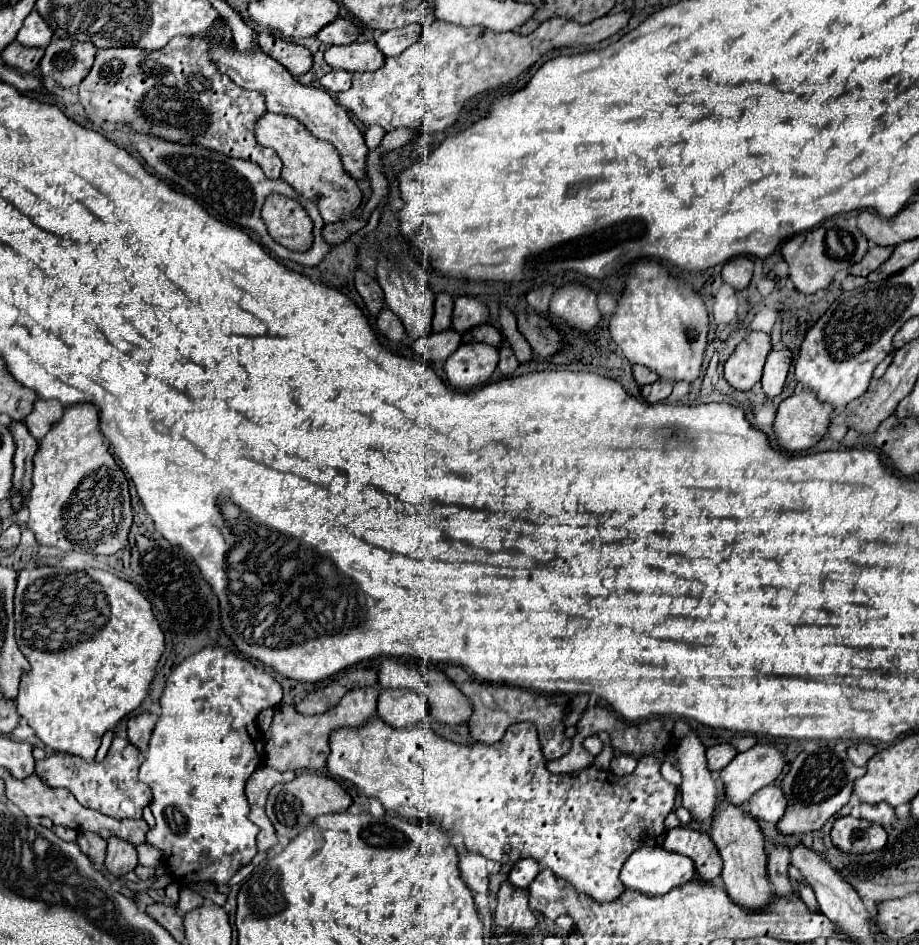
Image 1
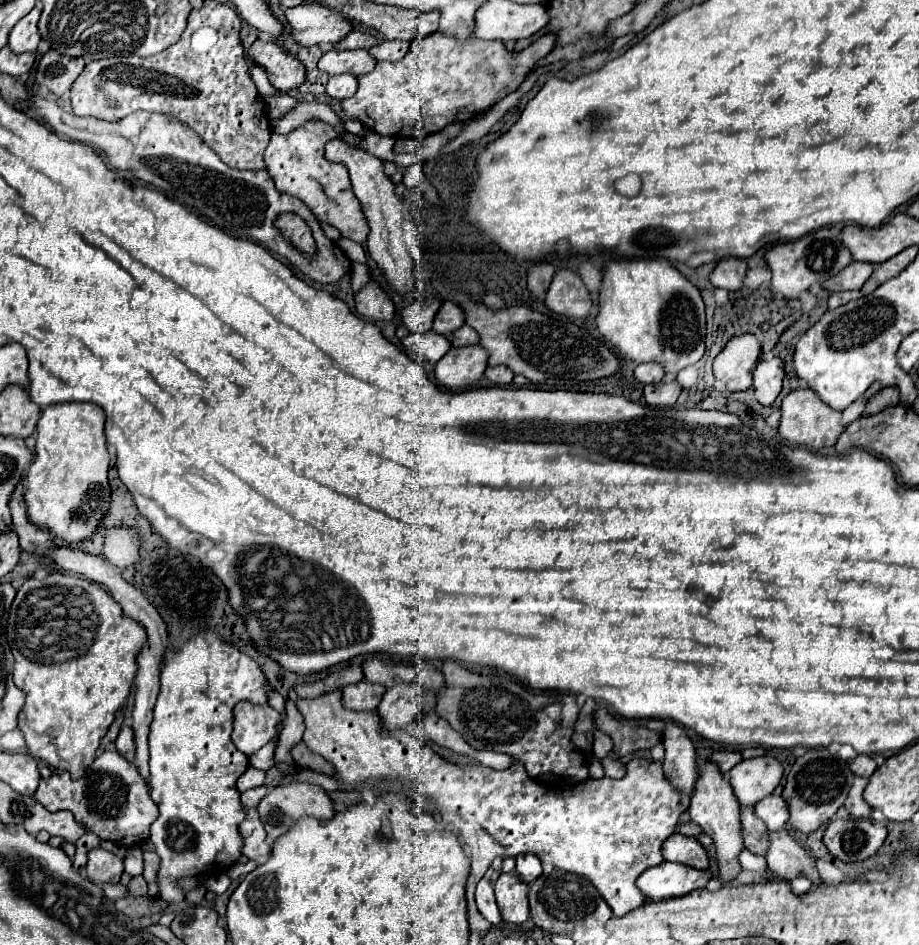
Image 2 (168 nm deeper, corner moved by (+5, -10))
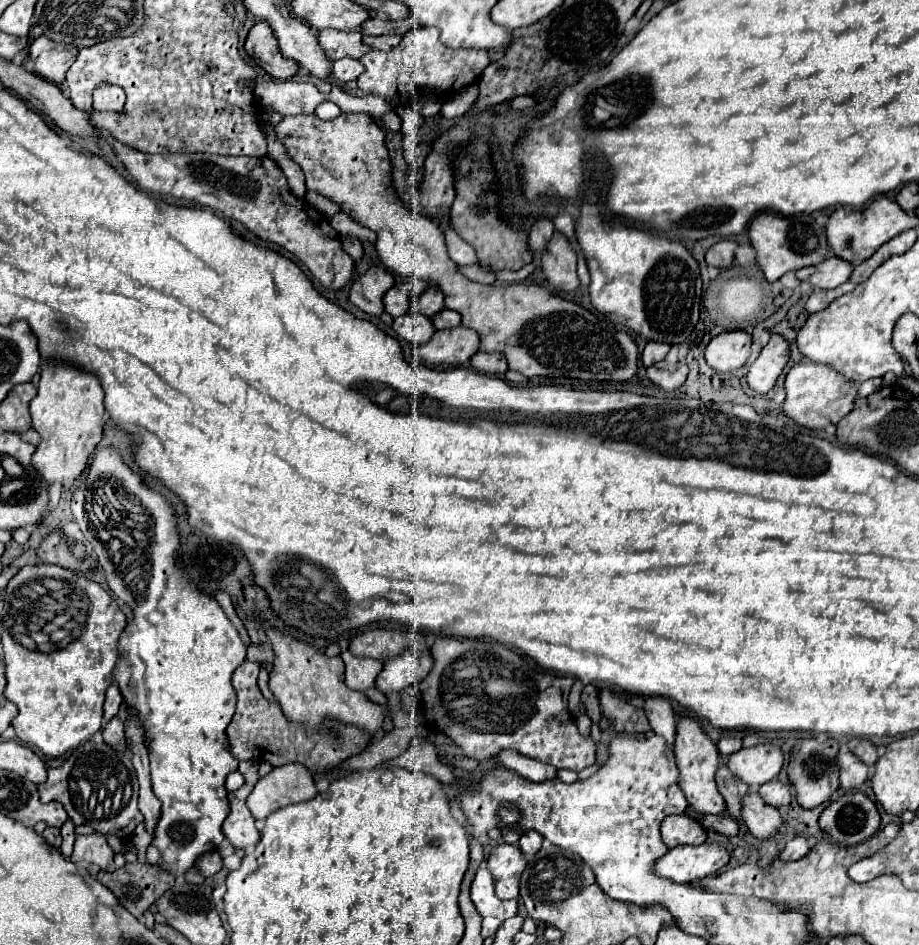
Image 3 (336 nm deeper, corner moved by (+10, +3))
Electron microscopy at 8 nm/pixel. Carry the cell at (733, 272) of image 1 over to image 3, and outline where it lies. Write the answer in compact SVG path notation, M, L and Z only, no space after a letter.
M722 239L706 251L706 263L718 269L728 269L734 263L734 249L736 249L734 239Z

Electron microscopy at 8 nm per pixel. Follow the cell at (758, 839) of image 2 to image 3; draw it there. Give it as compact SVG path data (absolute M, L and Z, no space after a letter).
M720 765L716 771L716 783L718 789L728 805L728 813L740 821L740 793L748 793L748 785L742 783L730 769L728 765Z

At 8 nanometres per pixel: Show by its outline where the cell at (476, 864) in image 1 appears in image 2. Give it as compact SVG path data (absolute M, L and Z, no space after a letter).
M481 878L481 880L479 880L477 890L475 890L475 900L477 900L479 912L481 912L493 926L503 924L501 914L499 914L499 908L497 908L497 904L495 904L493 886L491 886L491 882L489 882L487 878Z

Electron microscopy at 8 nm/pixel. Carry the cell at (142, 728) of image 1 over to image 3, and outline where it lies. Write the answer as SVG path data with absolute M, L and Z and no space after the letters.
M114 717L114 719L104 727L102 737L104 737L104 741L106 741L112 749L116 749L116 751L124 751L124 749L126 749L124 723L122 723L118 717Z

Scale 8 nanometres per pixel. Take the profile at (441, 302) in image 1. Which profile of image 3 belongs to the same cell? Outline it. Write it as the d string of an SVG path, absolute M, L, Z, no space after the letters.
M412 279L412 281L404 281L400 285L394 285L392 289L388 289L382 297L384 301L384 311L392 317L400 317L406 315L412 307L412 297L420 291L424 291L428 287L426 281L420 279Z

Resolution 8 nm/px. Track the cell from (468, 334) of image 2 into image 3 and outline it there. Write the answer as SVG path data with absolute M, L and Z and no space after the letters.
M442 309L440 313L436 313L436 315L432 317L432 325L434 325L436 329L452 329L452 327L458 327L458 325L460 325L460 313Z

